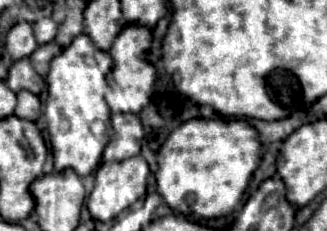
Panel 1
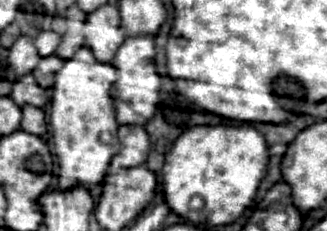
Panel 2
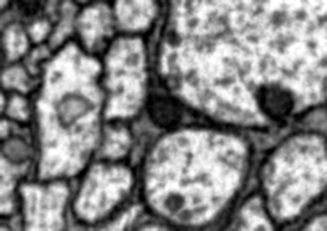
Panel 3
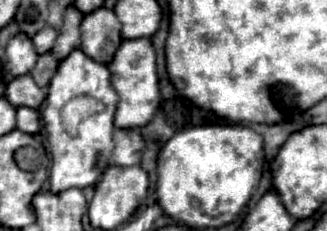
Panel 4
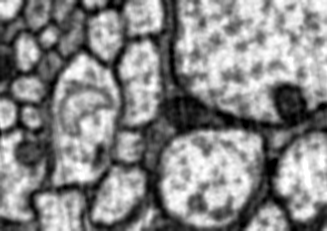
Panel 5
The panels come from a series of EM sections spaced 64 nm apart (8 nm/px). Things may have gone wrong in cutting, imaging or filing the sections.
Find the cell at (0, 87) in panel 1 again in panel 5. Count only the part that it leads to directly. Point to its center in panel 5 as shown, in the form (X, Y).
(3, 115)

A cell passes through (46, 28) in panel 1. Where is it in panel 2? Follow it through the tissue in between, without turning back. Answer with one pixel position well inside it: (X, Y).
(48, 42)

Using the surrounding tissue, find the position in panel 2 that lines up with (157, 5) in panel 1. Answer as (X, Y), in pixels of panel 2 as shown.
(157, 11)

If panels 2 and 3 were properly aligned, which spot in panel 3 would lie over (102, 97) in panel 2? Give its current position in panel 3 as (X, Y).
(88, 87)

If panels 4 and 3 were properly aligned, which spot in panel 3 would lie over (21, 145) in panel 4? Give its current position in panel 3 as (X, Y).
(10, 135)

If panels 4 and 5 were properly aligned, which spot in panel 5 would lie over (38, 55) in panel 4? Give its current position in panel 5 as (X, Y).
(42, 50)

